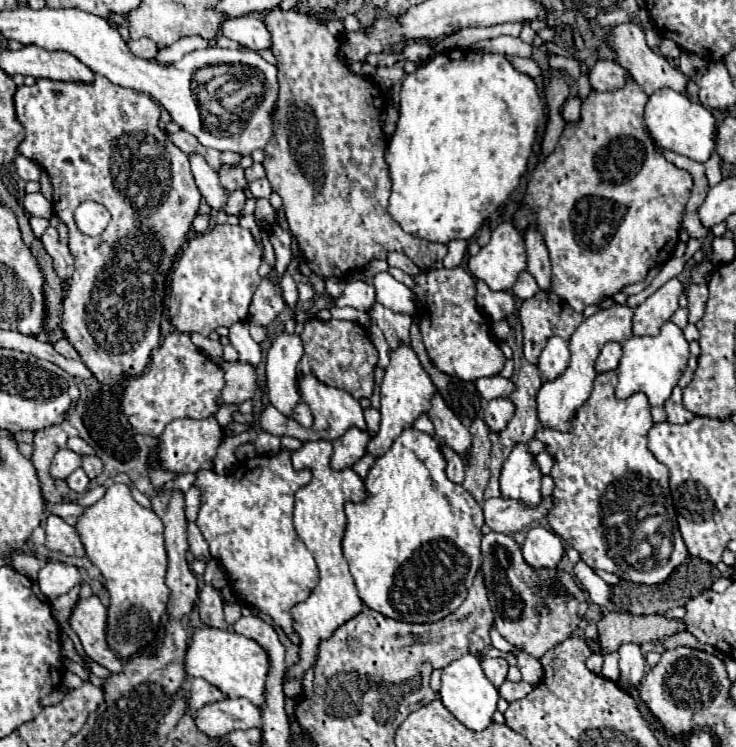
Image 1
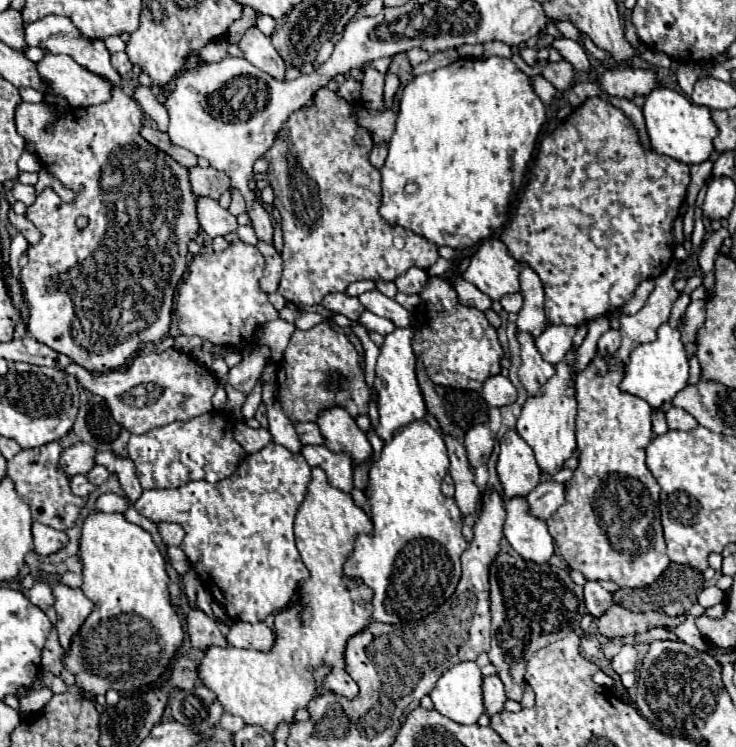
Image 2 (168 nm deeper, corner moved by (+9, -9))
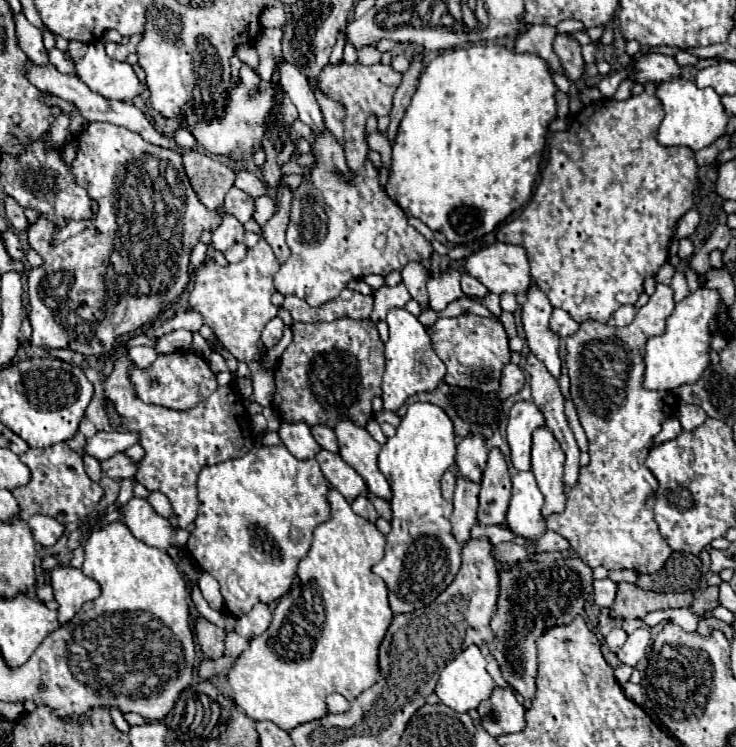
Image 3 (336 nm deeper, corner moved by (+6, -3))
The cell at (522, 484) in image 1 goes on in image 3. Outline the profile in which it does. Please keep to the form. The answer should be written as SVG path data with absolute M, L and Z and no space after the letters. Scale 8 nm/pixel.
M517 402L511 408L507 424L507 442L511 448L511 464L515 470L531 470L531 432L543 424L539 408L531 402Z

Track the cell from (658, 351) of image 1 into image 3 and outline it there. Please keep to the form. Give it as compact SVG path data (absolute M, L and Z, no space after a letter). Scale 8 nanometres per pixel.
M699 288L675 304L673 314L667 318L667 328L661 336L649 338L645 346L645 390L675 390L683 384L699 380L701 372L709 366L709 322L713 322L719 304L719 294L709 288Z

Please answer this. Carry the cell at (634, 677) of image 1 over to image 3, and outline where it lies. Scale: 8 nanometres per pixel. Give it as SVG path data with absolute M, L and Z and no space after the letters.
M639 628L635 630L633 634L627 636L627 642L625 646L617 652L617 658L627 664L627 666L637 666L637 662L647 654L647 648L649 648L649 630L645 628Z

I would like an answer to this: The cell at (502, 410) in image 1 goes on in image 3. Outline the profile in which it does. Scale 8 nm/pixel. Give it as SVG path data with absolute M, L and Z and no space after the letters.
M483 434L465 436L457 446L457 454L455 454L457 472L473 482L479 482L487 462L487 454L489 454L489 446Z

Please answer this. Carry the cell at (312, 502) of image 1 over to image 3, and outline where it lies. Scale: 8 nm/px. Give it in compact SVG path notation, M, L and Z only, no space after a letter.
M329 488L327 492L327 502L329 502L329 508L331 508L331 516L327 522L319 524L313 532L313 542L311 542L311 548L309 548L309 554L301 560L299 564L299 570L297 570L297 576L301 580L301 594L295 602L279 602L277 608L273 610L273 622L271 626L261 634L257 636L255 640L251 640L251 646L247 650L243 650L239 654L239 658L235 660L235 664L229 668L227 672L227 682L229 682L229 688L231 688L231 696L233 696L233 702L237 706L241 706L245 710L245 714L251 718L251 720L269 720L273 724L277 724L279 728L283 730L293 730L295 726L299 724L305 724L305 722L311 722L311 720L317 720L321 716L327 714L325 710L325 698L331 694L331 692L339 692L343 694L349 702L355 700L363 690L367 690L369 686L373 686L377 680L379 680L379 668L377 668L377 648L387 632L387 626L393 618L393 612L389 608L389 602L387 602L387 588L385 588L385 582L371 572L371 566L377 564L385 552L385 536L377 530L377 526L373 522L369 522L367 518L355 514L351 510L351 504L343 498L341 492L337 492L335 488Z

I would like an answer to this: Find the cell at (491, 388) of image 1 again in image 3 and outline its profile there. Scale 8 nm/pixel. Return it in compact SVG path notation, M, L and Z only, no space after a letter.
M509 362L509 364L505 364L503 370L501 370L501 382L499 382L497 394L499 394L501 400L505 400L505 398L517 394L517 392L523 388L523 384L525 384L525 374L523 374L523 370L521 370L519 366L515 366L515 364Z

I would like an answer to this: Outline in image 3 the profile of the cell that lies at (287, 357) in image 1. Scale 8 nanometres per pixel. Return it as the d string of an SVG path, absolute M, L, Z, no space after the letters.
M283 420L279 426L279 436L281 436L281 442L287 446L287 450L299 460L313 458L321 450L321 446L313 440L307 424L301 424L301 422L293 424Z

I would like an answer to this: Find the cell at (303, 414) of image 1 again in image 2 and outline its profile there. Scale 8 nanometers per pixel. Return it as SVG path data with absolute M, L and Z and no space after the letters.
M306 422L306 424L298 424L296 432L302 440L302 444L324 444L324 438L320 434L320 428L316 422Z

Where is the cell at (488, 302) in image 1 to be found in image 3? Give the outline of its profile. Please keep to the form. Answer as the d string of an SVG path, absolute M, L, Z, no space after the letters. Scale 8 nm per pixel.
M463 274L461 276L461 290L469 298L483 298L483 296L489 294L489 290L477 278L473 278L469 274Z

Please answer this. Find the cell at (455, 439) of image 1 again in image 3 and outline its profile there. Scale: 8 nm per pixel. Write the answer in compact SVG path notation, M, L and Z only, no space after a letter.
M457 476L457 486L455 486L455 496L453 496L453 514L451 514L451 524L453 524L453 536L457 542L465 544L471 536L469 530L473 524L477 524L477 494L479 494L479 484L471 482L463 476Z

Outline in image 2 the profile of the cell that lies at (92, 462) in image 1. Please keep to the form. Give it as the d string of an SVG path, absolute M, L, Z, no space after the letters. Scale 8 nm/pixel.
M94 466L94 468L88 472L88 480L90 480L92 484L96 484L96 486L104 484L104 482L108 480L108 476L110 476L110 472L108 472L104 466Z

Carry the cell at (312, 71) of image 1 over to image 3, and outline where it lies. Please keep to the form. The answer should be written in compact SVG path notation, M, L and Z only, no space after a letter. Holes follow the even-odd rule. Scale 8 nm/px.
M325 128L321 134L313 132L313 156L315 164L309 166L309 174L303 176L303 182L297 190L293 190L291 202L291 220L287 226L287 246L291 248L289 260L279 268L275 276L275 288L287 296L293 294L305 300L309 306L321 306L333 296L339 296L341 290L355 278L363 278L367 274L387 276L395 270L403 270L403 266L411 260L429 260L435 252L431 242L407 222L405 212L389 200L387 192L379 182L379 172L375 164L367 158L363 168L353 174L345 160L343 144L335 140L335 136ZM339 174L349 174L349 182L345 182Z

